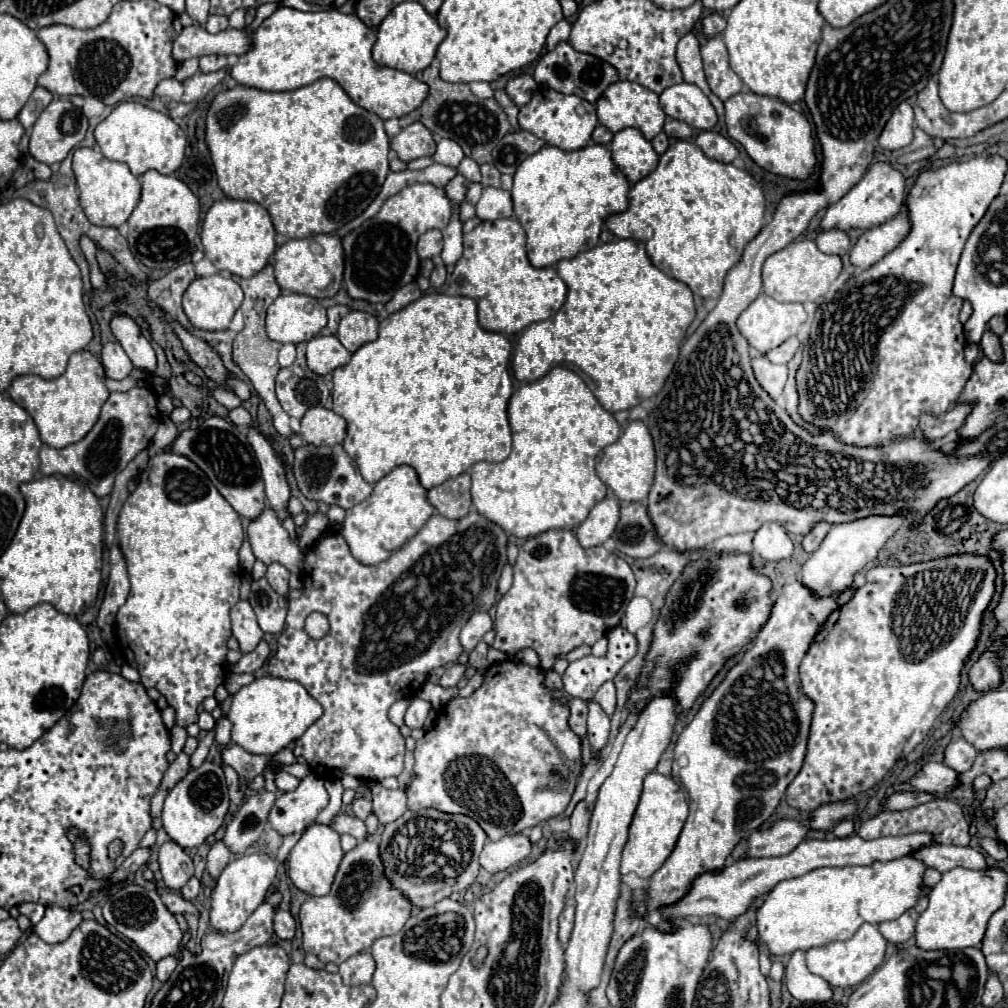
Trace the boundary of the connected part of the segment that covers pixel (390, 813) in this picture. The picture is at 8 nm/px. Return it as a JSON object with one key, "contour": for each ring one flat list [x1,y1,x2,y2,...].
{"contour":[[376,782,370,788,370,792,372,792,372,804,374,804,372,810,376,812,382,824,390,824,406,812,406,792,402,788,388,790]]}

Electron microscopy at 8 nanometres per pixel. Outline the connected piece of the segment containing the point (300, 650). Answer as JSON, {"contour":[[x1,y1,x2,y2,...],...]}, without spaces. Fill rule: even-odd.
{"contour":[[470,512,460,520,434,514,412,540,392,552,388,560,374,566,356,562,340,532,324,534,320,542,306,552,302,570,304,594,288,604,286,628,280,634,280,648,268,660,268,672,302,684,324,708,324,714,296,740,294,748,294,754,298,752,316,776,322,780,340,780,344,774,350,774,360,780,380,782,402,772,404,736,400,728,388,720,388,710,396,700,416,696,432,668,446,666,460,658,464,648,454,634,462,630,462,624,466,624,474,612,490,610,496,602,498,576,508,562,506,542,508,536,498,524,478,512],[316,610,330,620,330,634,322,640,310,638,304,630,306,616]]}

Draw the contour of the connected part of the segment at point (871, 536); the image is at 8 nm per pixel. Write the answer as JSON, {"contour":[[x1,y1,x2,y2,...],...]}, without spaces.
{"contour":[[898,512,896,516,866,516,844,524,834,524,818,550,812,552,808,562,802,566,802,582,818,596,830,596,848,590,852,576,878,556,886,540,894,536,904,522,908,522,908,516,908,512]]}

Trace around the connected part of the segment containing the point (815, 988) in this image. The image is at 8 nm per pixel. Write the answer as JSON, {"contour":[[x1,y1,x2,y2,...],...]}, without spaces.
{"contour":[[800,950,788,960,786,984,790,994,800,1002,828,1002,832,998,830,984,806,968,804,952]]}

